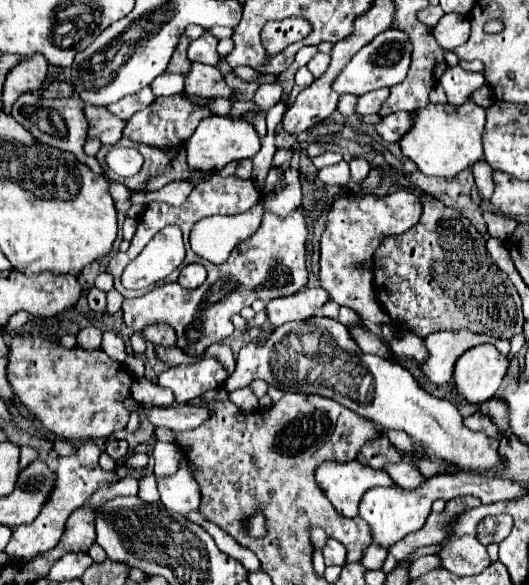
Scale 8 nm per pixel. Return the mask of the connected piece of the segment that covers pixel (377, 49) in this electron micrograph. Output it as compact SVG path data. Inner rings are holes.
M391 28L391 30L377 34L367 46L363 46L353 56L353 60L343 68L343 72L333 82L333 88L339 94L347 94L347 92L349 94L365 94L371 90L385 88L385 86L391 88L405 80L405 76L409 72L409 64L411 64L411 40L407 40L405 32Z

